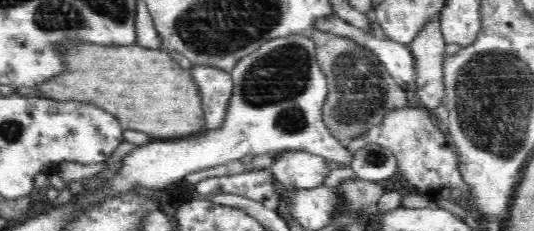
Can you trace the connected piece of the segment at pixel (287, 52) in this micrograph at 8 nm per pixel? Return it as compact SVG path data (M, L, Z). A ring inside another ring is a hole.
M292 34L278 39L268 40L255 52L248 54L233 67L230 75L233 79L233 92L229 98L227 114L223 124L215 130L206 130L200 134L185 138L185 140L167 140L167 142L150 142L133 149L116 167L115 176L108 184L109 194L123 194L137 191L137 188L167 188L188 174L227 164L234 160L241 160L247 154L255 156L261 153L273 152L281 149L307 151L322 156L334 164L349 165L353 160L353 152L347 149L346 144L337 141L329 129L325 127L324 117L321 116L327 92L327 77L319 62L315 60L316 46L309 34Z

